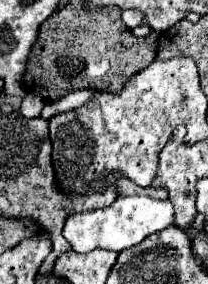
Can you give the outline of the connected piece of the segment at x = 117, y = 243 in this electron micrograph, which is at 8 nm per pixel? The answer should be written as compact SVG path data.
M123 196L123 198L117 198L117 202L109 208L69 216L63 228L63 236L67 238L71 248L81 254L87 254L95 248L121 252L125 248L137 246L149 234L169 228L173 224L173 218L175 218L175 212L169 200L153 200L149 196Z

